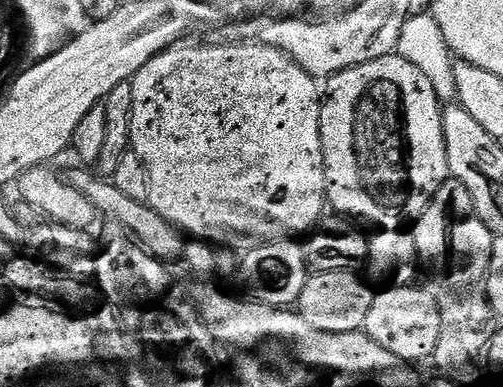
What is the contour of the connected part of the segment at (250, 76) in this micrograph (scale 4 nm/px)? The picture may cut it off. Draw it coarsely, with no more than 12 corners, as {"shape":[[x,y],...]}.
{"shape":[[258,41],[131,82],[148,205],[193,239],[327,209],[323,89]]}

